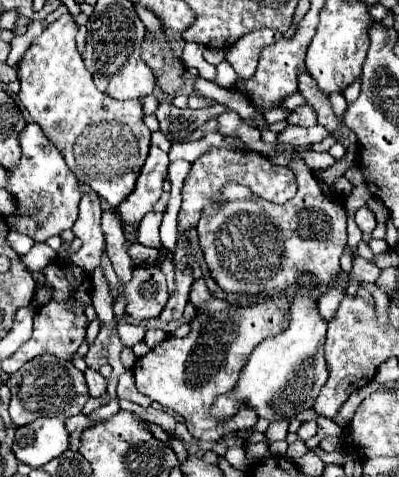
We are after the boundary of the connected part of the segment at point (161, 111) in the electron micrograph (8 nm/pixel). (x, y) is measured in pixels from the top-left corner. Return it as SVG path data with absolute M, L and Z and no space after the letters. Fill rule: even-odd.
M160 103L156 109L156 117L160 121L160 131L170 141L184 141L196 129L200 129L208 119L218 115L216 103L204 109L178 109L172 103Z

